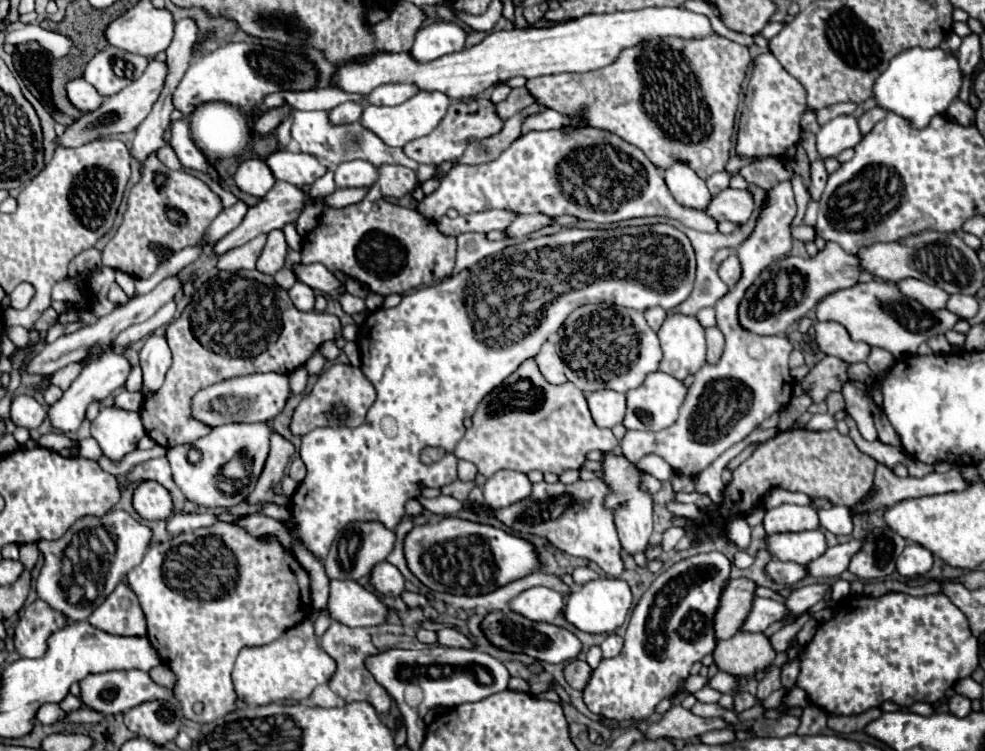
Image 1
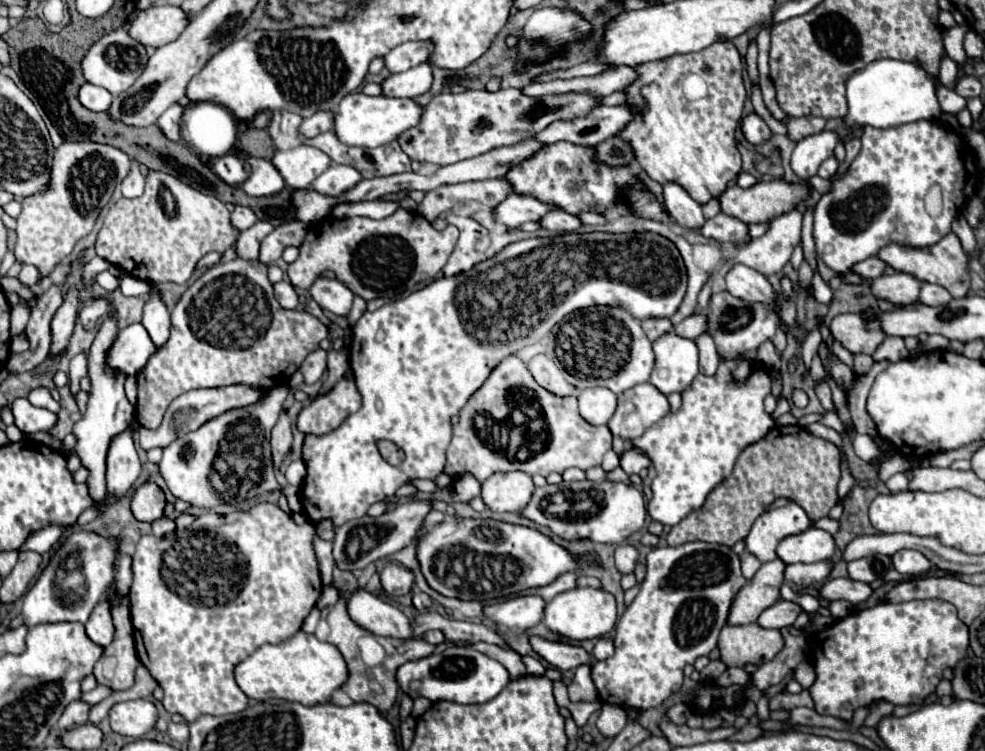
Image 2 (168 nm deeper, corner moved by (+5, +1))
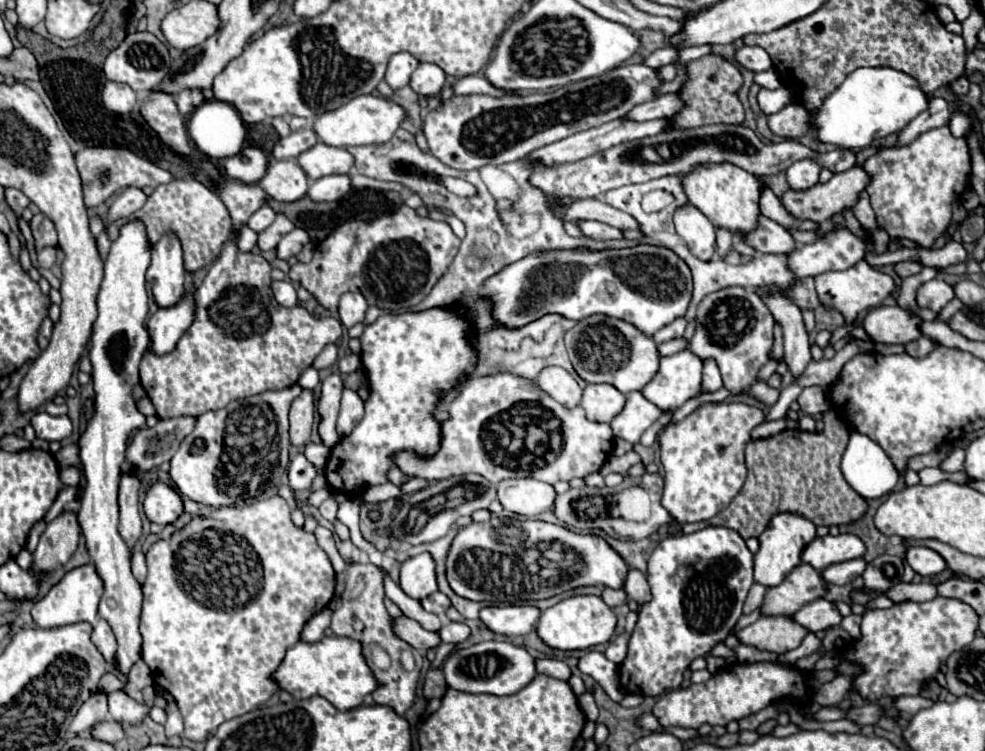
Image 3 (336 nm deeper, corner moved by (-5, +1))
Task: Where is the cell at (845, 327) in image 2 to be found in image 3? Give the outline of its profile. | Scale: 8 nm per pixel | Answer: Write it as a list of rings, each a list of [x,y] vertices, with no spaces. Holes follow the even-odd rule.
[[[876,307],[862,319],[866,335],[874,343],[910,343],[922,333],[918,331],[918,317],[912,317],[900,307]]]

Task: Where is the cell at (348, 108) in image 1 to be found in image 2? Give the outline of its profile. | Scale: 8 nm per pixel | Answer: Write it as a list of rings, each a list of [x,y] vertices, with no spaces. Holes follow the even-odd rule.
[[[318,111],[316,115],[308,117],[302,121],[300,125],[300,135],[306,137],[306,139],[312,139],[324,131],[330,131],[332,129],[332,113],[328,111]]]

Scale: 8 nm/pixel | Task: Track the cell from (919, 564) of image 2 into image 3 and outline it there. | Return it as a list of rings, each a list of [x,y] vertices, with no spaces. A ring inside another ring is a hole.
[[[910,547],[906,551],[906,561],[918,575],[924,575],[924,577],[938,575],[940,571],[946,569],[946,561],[928,547]]]

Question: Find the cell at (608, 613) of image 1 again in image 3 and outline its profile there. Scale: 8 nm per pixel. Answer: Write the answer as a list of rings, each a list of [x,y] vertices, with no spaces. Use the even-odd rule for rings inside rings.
[[[574,595],[574,597],[568,597],[564,601],[556,603],[550,609],[542,611],[536,631],[538,631],[540,639],[544,643],[548,643],[550,647],[570,651],[570,649],[588,649],[588,647],[610,641],[610,637],[616,631],[616,623],[618,623],[618,617],[616,617],[614,609],[608,607],[602,597]]]

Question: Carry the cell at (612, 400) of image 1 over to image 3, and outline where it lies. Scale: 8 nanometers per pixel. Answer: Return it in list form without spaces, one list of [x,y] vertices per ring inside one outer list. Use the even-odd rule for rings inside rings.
[[[586,385],[582,395],[582,407],[590,421],[610,423],[624,407],[626,395],[620,393],[614,385]]]

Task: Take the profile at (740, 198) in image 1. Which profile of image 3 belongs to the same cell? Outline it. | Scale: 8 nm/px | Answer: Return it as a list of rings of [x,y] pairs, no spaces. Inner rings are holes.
[[[852,167],[850,171],[844,171],[844,173],[836,173],[830,181],[826,183],[816,183],[814,187],[810,187],[810,191],[794,191],[794,189],[788,189],[780,201],[784,205],[784,209],[796,217],[798,221],[828,221],[830,217],[838,215],[844,207],[852,207],[856,203],[856,197],[860,195],[862,189],[866,189],[868,185],[868,175],[864,173],[862,167]]]

